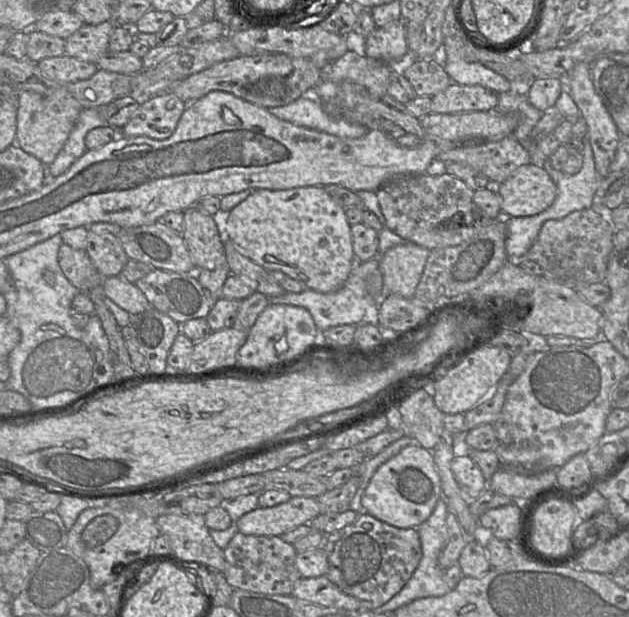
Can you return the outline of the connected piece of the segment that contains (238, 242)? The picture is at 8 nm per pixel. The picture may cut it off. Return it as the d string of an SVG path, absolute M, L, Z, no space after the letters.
M305 186L287 190L255 189L228 214L223 214L225 238L252 262L267 271L281 271L301 282L306 289L318 293L331 293L340 289L358 263L355 258L351 226L345 209L326 192L324 186Z

